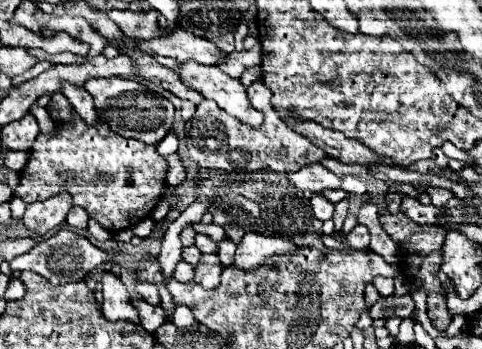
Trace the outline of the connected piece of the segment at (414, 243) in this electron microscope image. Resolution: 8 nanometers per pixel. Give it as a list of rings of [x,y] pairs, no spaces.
[[[388,209],[380,211],[380,223],[384,227],[384,231],[400,245],[406,245],[404,249],[404,259],[402,259],[402,267],[404,267],[404,275],[408,279],[422,279],[424,281],[424,289],[428,293],[428,301],[430,301],[430,311],[428,317],[432,319],[434,327],[444,331],[446,325],[450,323],[452,315],[446,309],[446,299],[442,297],[442,289],[440,289],[440,279],[438,279],[438,271],[440,271],[440,263],[442,263],[442,241],[446,231],[442,227],[434,227],[434,225],[418,225],[412,219],[408,219],[406,215],[398,213],[398,215],[390,215]]]

